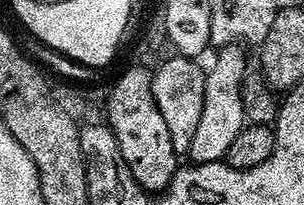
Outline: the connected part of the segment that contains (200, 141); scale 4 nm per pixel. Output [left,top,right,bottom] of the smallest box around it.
[187,45,247,164]

